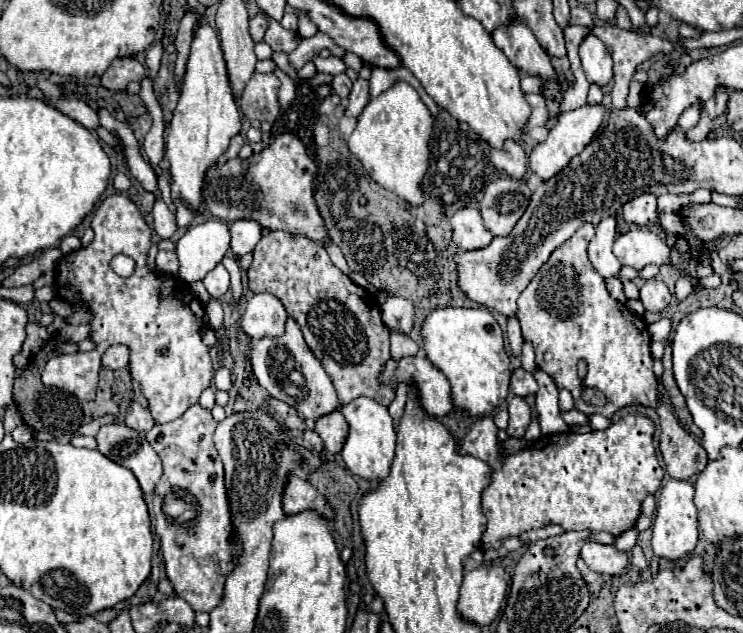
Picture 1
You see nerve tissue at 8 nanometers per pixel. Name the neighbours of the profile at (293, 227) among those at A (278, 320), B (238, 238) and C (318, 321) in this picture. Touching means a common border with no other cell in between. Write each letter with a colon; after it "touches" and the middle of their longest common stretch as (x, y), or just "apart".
A: apart
B: touches (249, 219)
C: touches (296, 234)

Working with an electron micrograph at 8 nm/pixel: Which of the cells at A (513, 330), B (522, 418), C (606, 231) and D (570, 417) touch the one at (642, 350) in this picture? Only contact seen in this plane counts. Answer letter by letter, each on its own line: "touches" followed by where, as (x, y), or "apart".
A: touches (520, 327)
B: apart
C: touches (588, 259)
D: touches (580, 411)

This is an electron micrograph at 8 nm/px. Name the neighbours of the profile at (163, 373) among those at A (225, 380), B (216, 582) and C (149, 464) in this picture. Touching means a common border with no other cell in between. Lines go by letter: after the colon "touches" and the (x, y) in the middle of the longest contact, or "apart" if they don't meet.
A: touches (212, 377)
B: touches (177, 417)
C: apart

